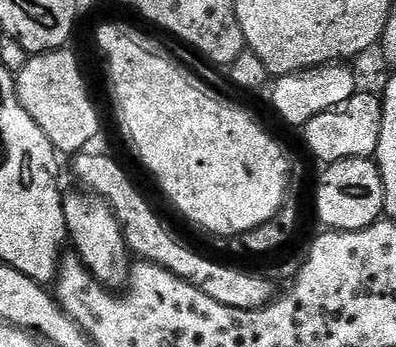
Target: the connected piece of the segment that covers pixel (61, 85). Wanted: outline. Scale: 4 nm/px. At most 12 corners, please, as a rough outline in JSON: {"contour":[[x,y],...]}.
{"contour":[[69,49],[34,55],[17,96],[51,145],[84,152],[101,119]]}

